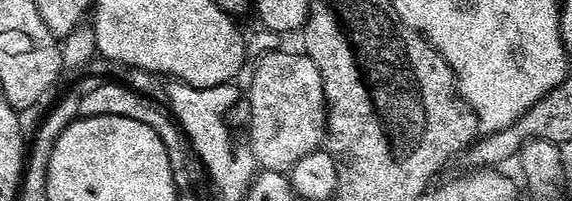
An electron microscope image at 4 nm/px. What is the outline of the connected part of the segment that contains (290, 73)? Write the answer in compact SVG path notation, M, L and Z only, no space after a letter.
M278 50L275 54L266 54L258 62L258 67L254 70L254 75L250 78L250 94L248 90L248 141L254 158L258 162L262 170L280 170L288 172L296 164L296 160L300 160L302 156L308 156L313 150L319 149L323 145L326 137L326 97L324 96L324 88L322 87L322 77L320 76L320 68L316 68L316 64L304 52L298 54L285 54L284 51Z

